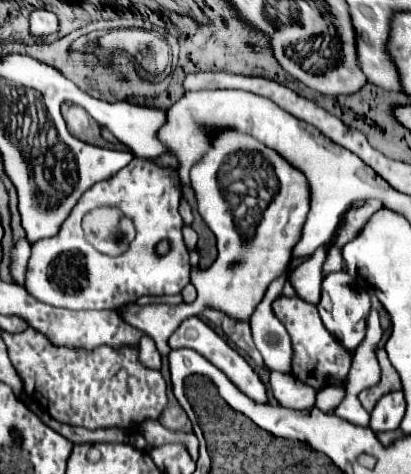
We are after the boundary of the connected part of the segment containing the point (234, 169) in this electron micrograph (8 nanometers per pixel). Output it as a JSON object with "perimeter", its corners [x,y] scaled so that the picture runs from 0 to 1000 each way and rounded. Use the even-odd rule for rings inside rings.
{"perimeter":[[[543,278],[523,291],[518,316],[470,350],[465,390],[489,458],[528,498],[533,540],[499,574],[465,574],[465,595],[479,608],[479,633],[470,641],[314,641],[290,654],[309,684],[363,705],[387,747],[411,751],[416,730],[406,730],[406,713],[450,671],[484,667],[489,650],[513,646],[572,675],[606,675],[659,591],[684,578],[703,586],[732,633],[771,646],[781,624],[781,561],[810,506],[779,519],[757,544],[708,565],[708,532],[732,502],[732,481],[752,447],[752,388],[727,359],[606,287],[586,278]],[[577,468],[620,468],[620,485],[596,494],[582,485]]]}

